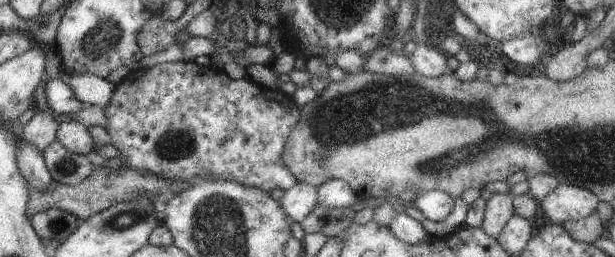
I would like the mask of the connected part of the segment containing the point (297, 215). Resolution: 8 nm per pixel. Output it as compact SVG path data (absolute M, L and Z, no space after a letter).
M298 182L285 190L279 205L293 223L301 222L317 206L318 189Z

